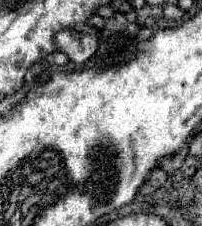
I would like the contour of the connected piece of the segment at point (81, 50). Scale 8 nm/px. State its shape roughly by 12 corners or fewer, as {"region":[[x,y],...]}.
{"region":[[65,29],[55,43],[73,63],[89,61],[97,47],[97,33]]}

